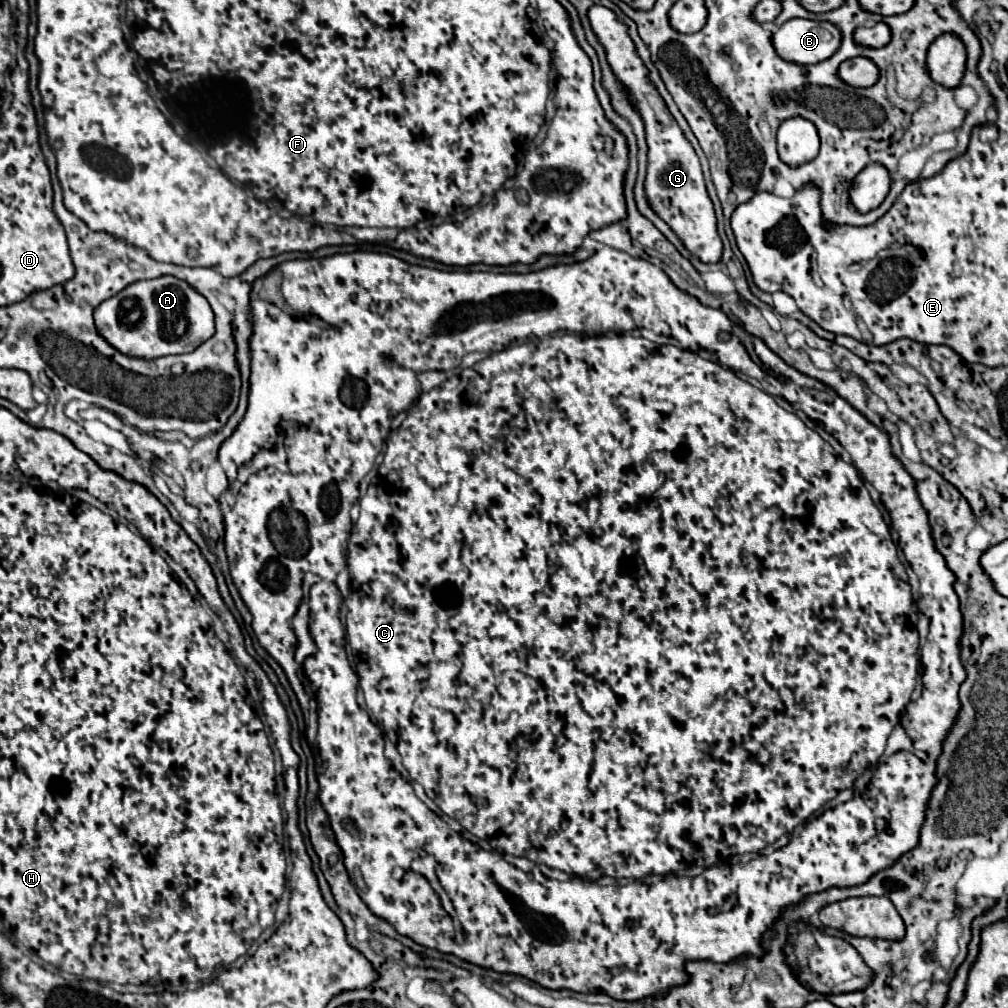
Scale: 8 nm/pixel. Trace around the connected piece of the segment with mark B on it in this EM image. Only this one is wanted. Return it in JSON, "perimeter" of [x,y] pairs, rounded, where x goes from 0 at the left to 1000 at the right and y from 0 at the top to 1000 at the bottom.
{"perimeter":[[[784,19],[766,35],[770,53],[792,64],[806,64],[823,59],[835,43],[833,29],[823,21]]]}

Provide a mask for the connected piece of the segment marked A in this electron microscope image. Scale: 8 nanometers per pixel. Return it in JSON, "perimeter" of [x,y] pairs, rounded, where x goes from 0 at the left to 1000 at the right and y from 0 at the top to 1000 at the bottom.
{"perimeter":[[[169,273],[155,275],[149,279],[135,279],[127,283],[125,287],[121,287],[113,295],[97,303],[97,307],[93,309],[93,318],[99,332],[111,344],[115,344],[119,350],[141,354],[141,356],[155,356],[171,350],[188,350],[212,332],[212,311],[206,297],[185,279],[179,279]]]}

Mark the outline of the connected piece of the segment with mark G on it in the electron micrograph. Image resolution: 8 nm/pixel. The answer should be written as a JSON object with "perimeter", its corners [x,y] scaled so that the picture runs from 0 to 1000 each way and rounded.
{"perimeter":[[[597,5],[585,7],[583,15],[589,33],[593,35],[595,43],[603,53],[603,63],[607,64],[607,70],[611,72],[615,82],[623,86],[623,90],[627,92],[627,98],[631,100],[635,114],[641,122],[641,138],[643,138],[641,193],[645,197],[645,203],[667,225],[667,229],[677,237],[677,241],[687,253],[694,255],[698,261],[712,261],[716,253],[716,239],[710,229],[708,203],[702,195],[690,150],[687,148],[685,140],[679,136],[677,128],[665,114],[651,84],[645,80],[645,70],[631,53],[631,45],[623,33],[621,23],[617,23],[607,9]]]}

